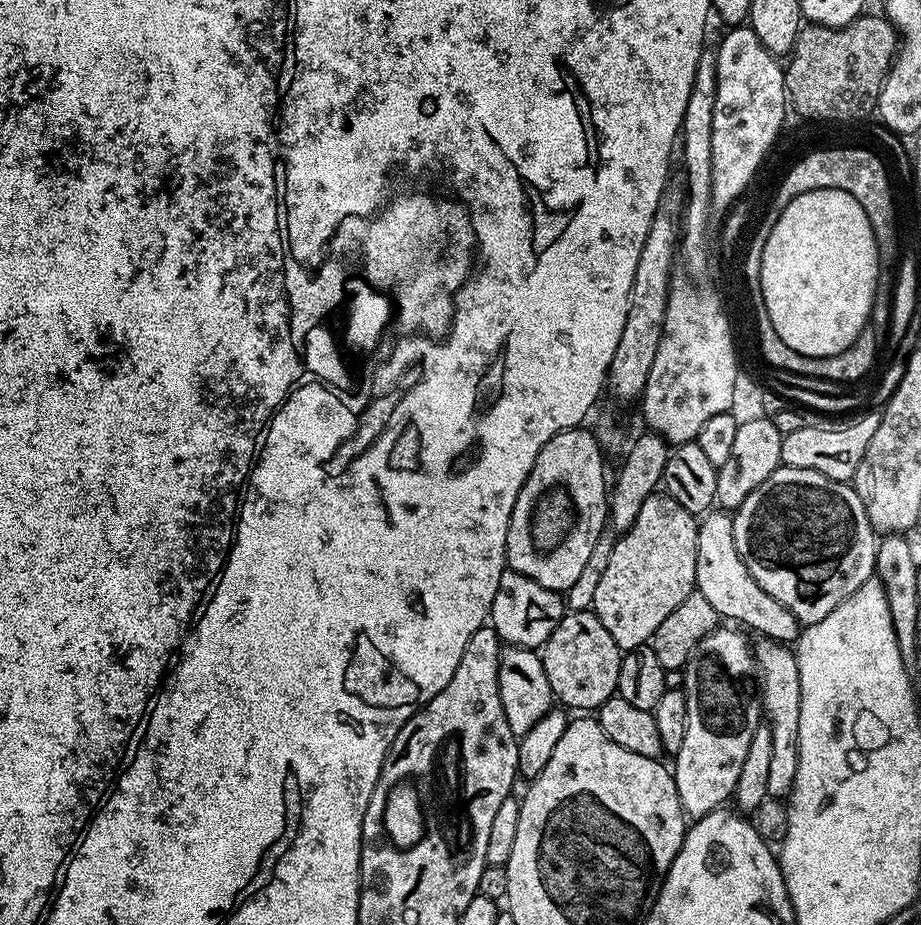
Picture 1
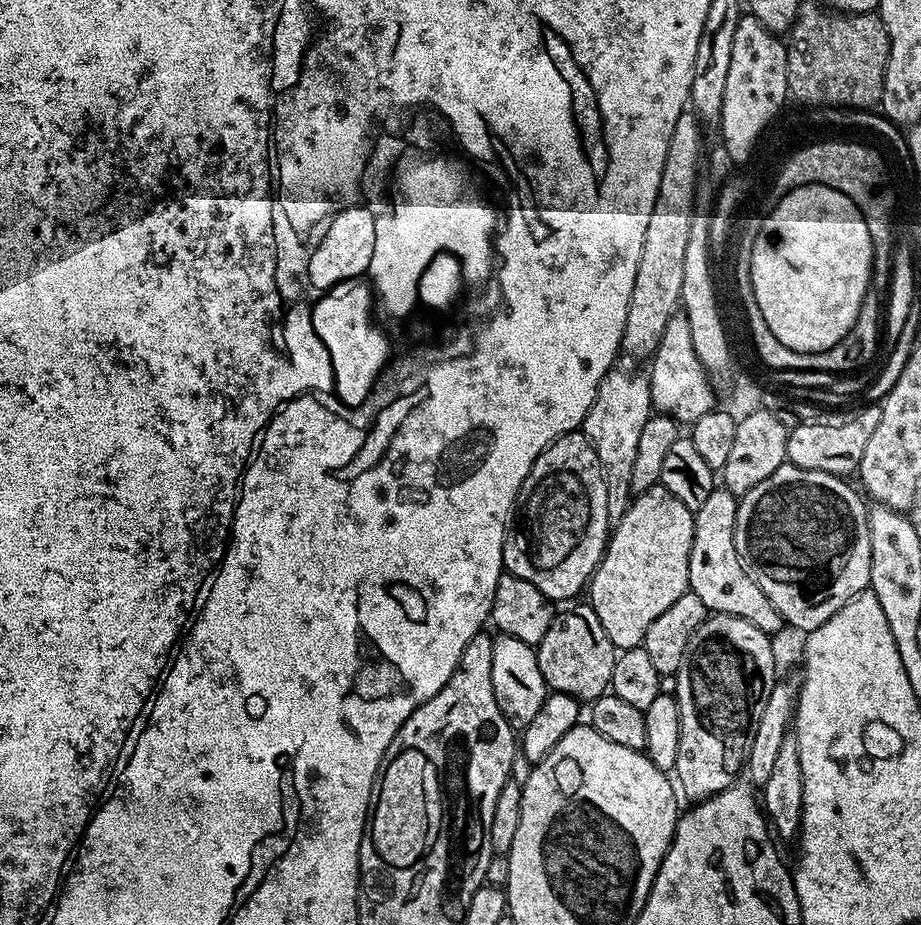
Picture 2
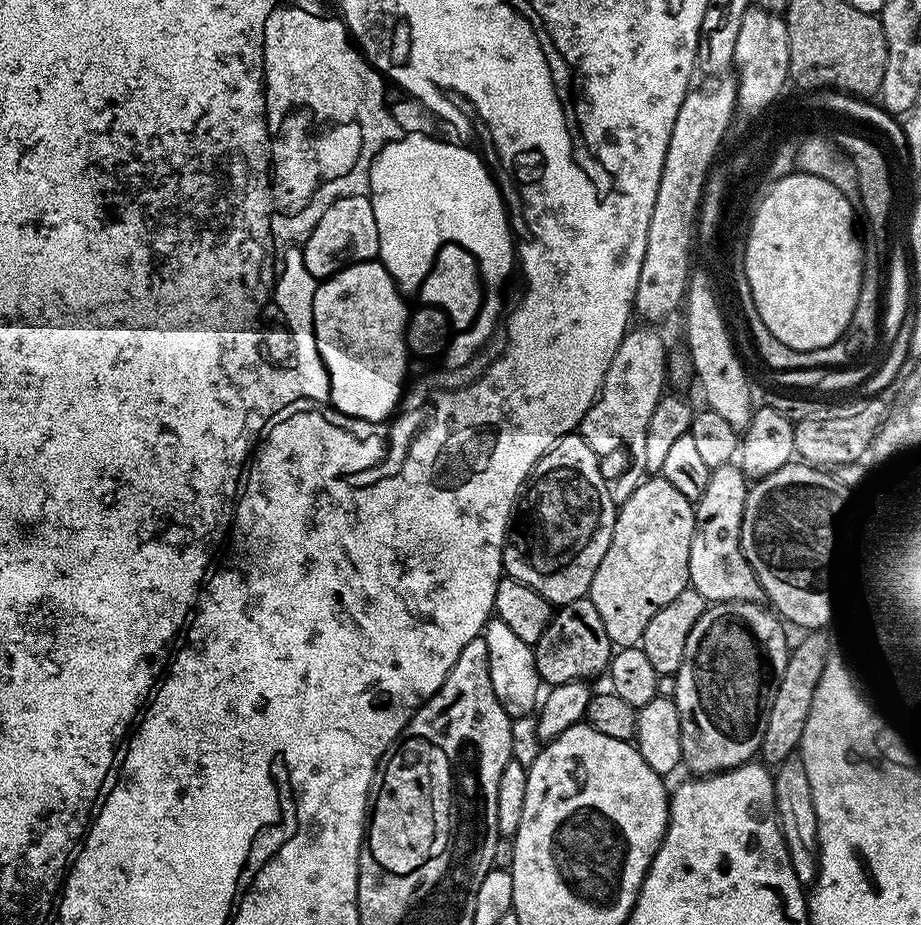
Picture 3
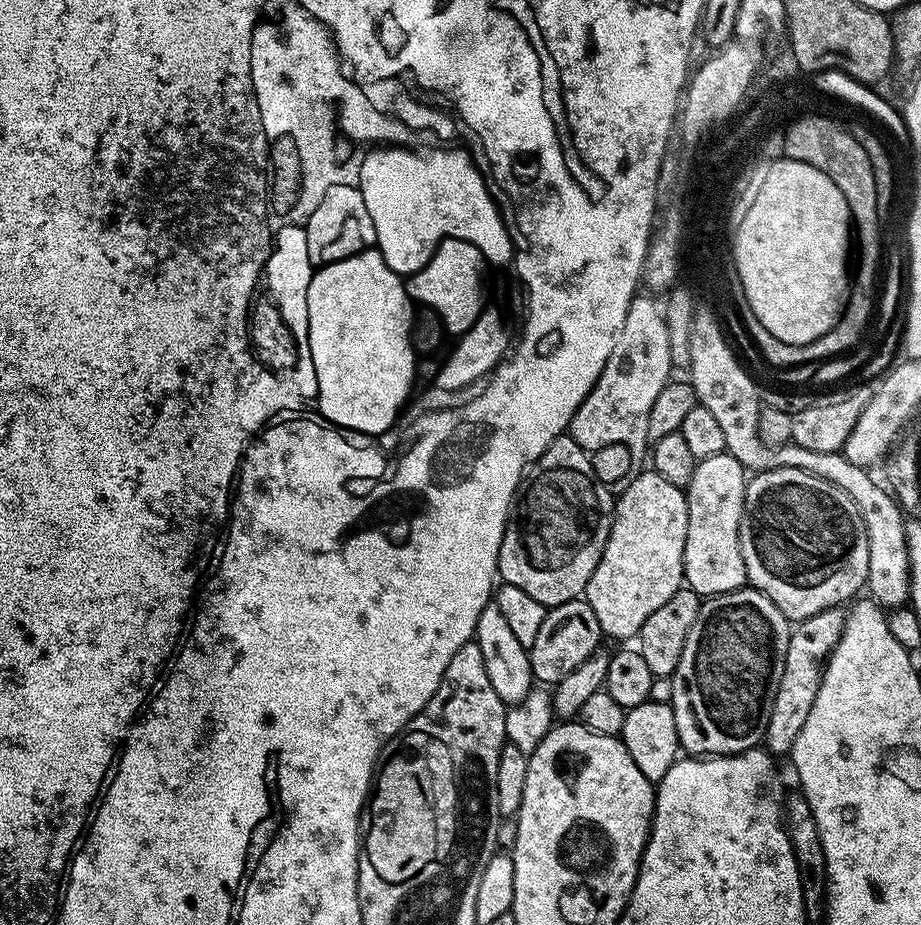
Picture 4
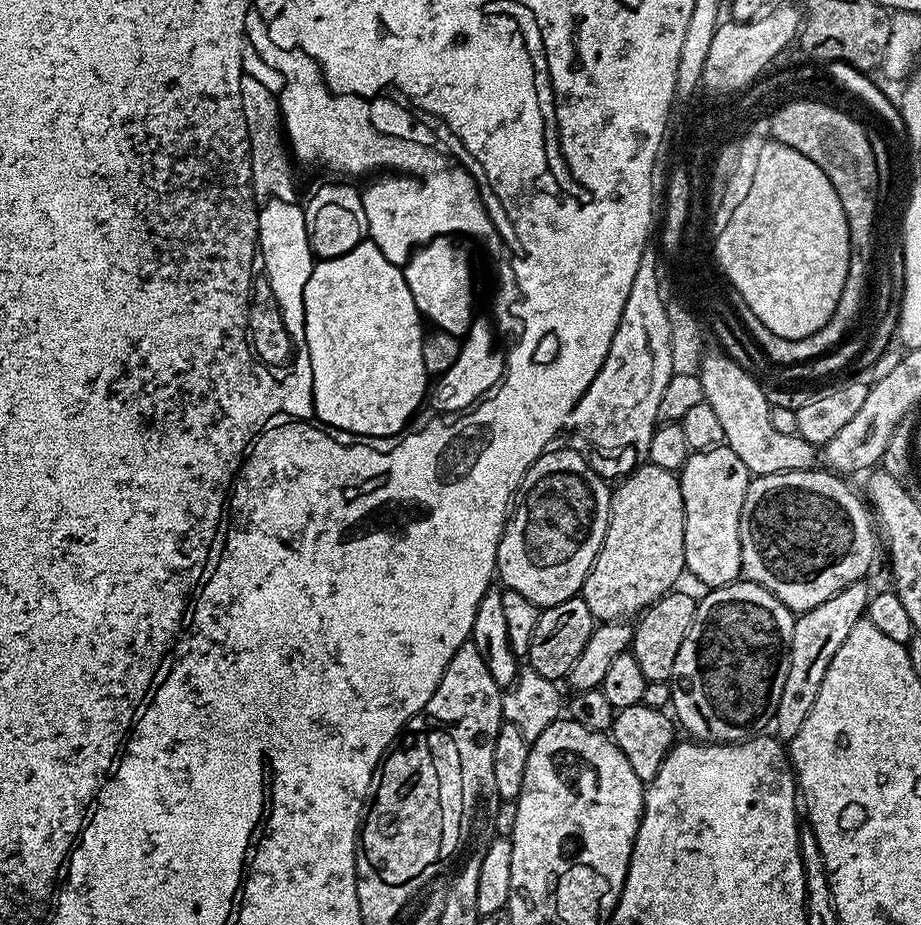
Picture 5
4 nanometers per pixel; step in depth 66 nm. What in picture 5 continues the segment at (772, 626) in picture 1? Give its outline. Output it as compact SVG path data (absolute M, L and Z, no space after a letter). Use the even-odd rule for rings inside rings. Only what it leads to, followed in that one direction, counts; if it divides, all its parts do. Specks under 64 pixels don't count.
M727 446L693 451L678 473L684 503L684 567L705 589L734 584L742 576L740 515L750 473Z

